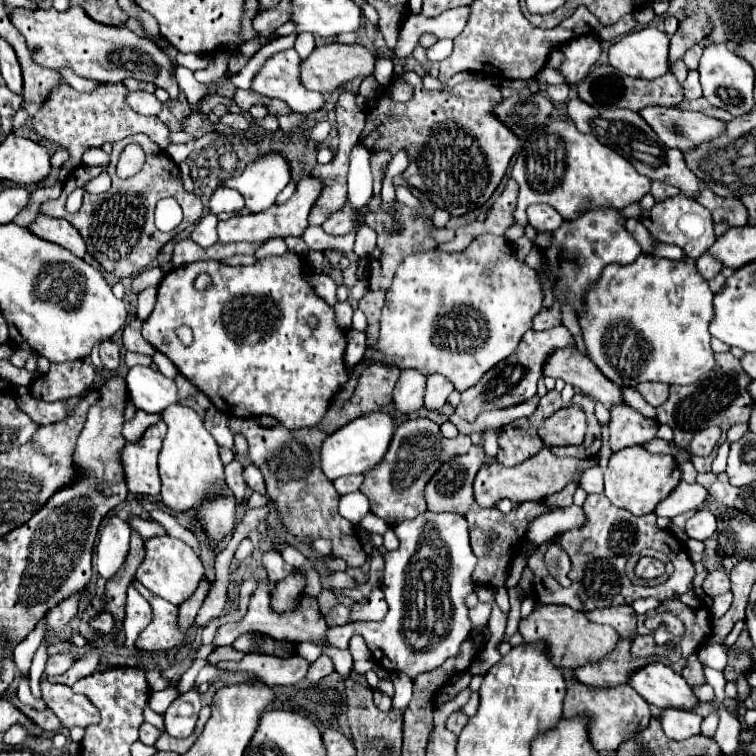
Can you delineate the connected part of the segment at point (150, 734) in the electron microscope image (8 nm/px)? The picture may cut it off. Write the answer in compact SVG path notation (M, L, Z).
M145 723L143 727L141 727L141 731L139 731L139 739L141 739L141 743L145 743L145 745L153 745L157 739L159 739L159 735L161 735L161 731L157 729L157 727L153 727L153 725L149 725L149 723Z

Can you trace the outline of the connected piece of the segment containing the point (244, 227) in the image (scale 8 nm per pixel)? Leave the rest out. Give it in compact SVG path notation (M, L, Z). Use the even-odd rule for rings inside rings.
M307 175L299 181L297 185L297 191L293 193L293 197L281 205L273 205L269 207L267 211L261 211L261 213L249 213L249 215L241 215L241 217L231 217L229 221L221 221L219 223L219 241L221 243L233 243L233 241L249 241L249 243L263 243L263 241L269 241L273 237L287 237L287 235L293 235L293 237L301 237L303 231L307 229L307 217L309 217L309 211L313 207L313 203L317 201L319 197L319 191L323 189L323 181L313 177L313 175Z

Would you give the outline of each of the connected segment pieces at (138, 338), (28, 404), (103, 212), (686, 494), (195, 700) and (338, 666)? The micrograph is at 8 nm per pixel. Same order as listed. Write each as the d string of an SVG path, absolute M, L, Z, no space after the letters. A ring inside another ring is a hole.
M135 319L123 329L123 347L133 353L143 353L143 355L153 355L155 349L151 343L147 343L141 335L141 321Z
M19 387L17 389L17 405L21 407L21 411L25 411L31 419L37 421L37 425L49 425L55 421L61 421L67 417L69 407L65 401L53 401L53 403L45 403L39 401L31 395L29 387Z
M133 135L133 137L125 137L123 141L113 145L113 153L111 153L111 163L105 169L113 183L111 189L103 195L91 195L85 193L83 197L83 207L79 213L71 215L65 211L65 199L71 191L75 191L75 187L85 187L87 181L91 181L93 177L97 177L103 169L101 167L77 167L65 181L61 197L55 201L47 201L41 205L41 213L55 217L55 219L65 219L69 221L83 237L85 245L87 245L87 253L107 271L113 273L117 277L131 277L137 275L139 271L143 271L159 253L159 249L171 241L177 233L185 231L189 225L195 225L201 217L203 217L203 205L201 199L193 193L187 193L183 189L183 181L181 181L181 171L179 167L157 147L157 143L153 143L149 137L145 135ZM129 143L137 143L141 145L141 149L145 151L145 165L143 169L135 175L135 179L119 179L115 173L117 161L121 151L129 145ZM163 197L175 197L183 209L183 221L179 225L177 231L171 233L161 233L155 223L153 223L153 209L155 203Z
M681 481L677 485L677 489L673 491L673 495L669 495L669 499L663 499L657 509L655 509L655 515L657 517L667 517L667 519L673 519L675 515L681 515L685 511L691 511L691 509L699 509L707 499L707 491L699 485L699 483L685 483Z
M191 689L183 693L179 699L171 703L171 707L165 713L165 731L171 737L189 737L195 731L197 719L199 719L199 693L197 689Z
M325 647L325 653L329 657L333 657L333 663L335 663L335 671L345 679L349 677L351 673L351 667L353 667L353 659L351 659L351 653L349 651L337 651L333 647Z

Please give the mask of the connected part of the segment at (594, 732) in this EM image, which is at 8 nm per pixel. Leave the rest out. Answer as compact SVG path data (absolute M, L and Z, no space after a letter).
M575 683L573 687L569 687L563 715L565 717L585 715L589 719L589 737L597 751L615 751L617 745L625 743L625 739L631 739L631 735L649 727L649 719L651 719L647 701L631 685L597 689L585 683Z

